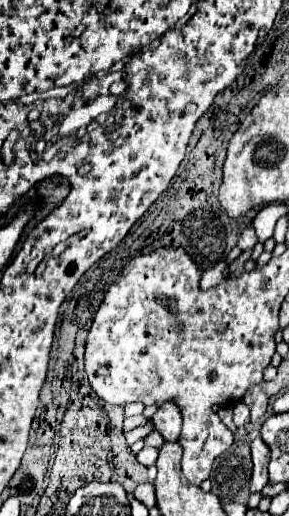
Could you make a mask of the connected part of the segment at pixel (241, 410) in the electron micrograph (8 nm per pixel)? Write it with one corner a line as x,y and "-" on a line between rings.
237,402
233,406
233,422
235,422
237,428
241,428
241,426
245,426
249,422
249,408
245,404

